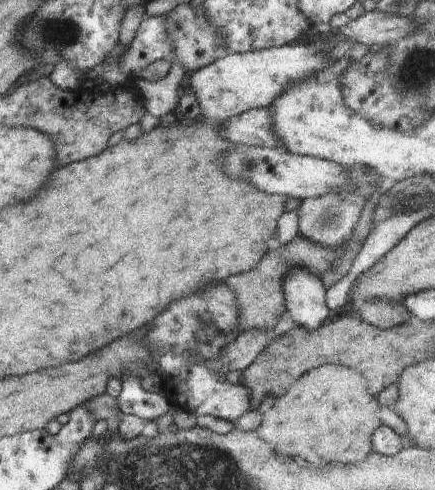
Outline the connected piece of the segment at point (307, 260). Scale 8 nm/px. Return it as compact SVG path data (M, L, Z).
M298 235L290 241L287 245L282 245L279 249L270 250L263 259L259 261L259 265L247 275L231 275L227 279L223 279L223 285L227 285L231 289L231 293L235 293L237 301L239 301L239 307L241 307L241 315L239 315L239 321L237 321L237 329L244 332L247 329L259 328L273 328L277 325L281 317L281 313L286 310L283 303L283 281L289 274L289 271L293 267L303 267L315 275L322 275L331 269L335 265L335 261L344 252L348 245L343 247L337 247L337 249L325 249L321 245L315 245L311 243L309 239Z

